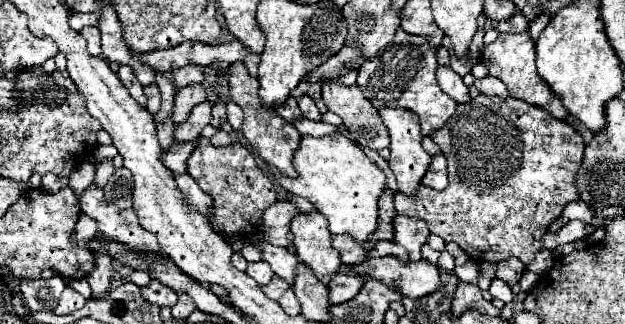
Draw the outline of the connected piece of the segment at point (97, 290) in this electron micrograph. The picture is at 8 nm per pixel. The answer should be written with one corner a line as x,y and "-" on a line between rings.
91,241
89,247
93,251
97,251
97,265
93,269
93,273
87,277
91,289
93,289
93,299
101,299
105,293
109,293
109,283
111,283
111,257
105,255
105,249

